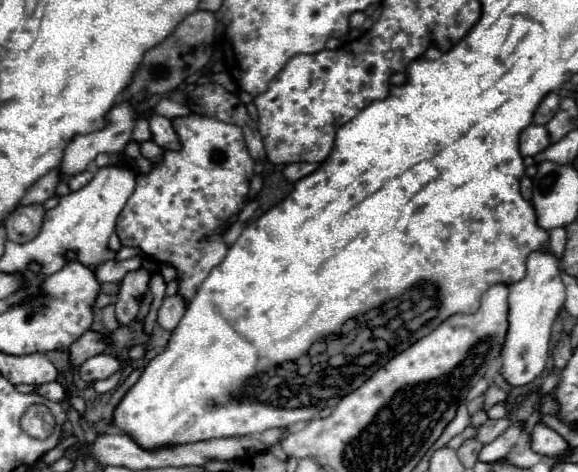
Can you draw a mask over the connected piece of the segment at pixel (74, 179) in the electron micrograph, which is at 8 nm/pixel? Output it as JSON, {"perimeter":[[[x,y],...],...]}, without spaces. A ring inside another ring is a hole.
{"perimeter":[[[84,170],[84,172],[80,172],[80,174],[70,176],[70,178],[68,178],[68,186],[70,186],[70,190],[80,190],[80,188],[86,186],[90,180],[92,180],[92,172]]]}

